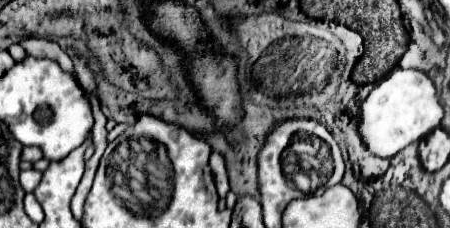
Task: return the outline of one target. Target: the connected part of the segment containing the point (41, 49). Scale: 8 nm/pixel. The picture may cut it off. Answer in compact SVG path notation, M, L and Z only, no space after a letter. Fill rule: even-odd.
M29 38L29 40L23 40L21 44L31 56L53 58L55 62L59 62L59 66L63 66L65 72L71 72L71 76L75 80L75 68L71 68L71 58L55 42L49 42L49 40L43 40L43 38Z

